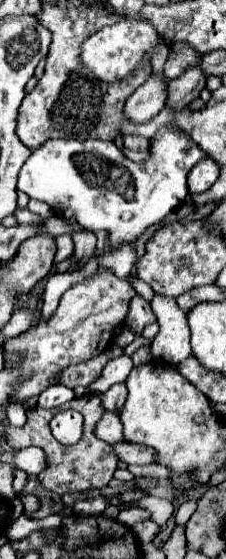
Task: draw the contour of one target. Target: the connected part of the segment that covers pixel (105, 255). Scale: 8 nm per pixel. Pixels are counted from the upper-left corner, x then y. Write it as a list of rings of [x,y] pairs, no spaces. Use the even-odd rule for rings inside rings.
[[[167,127],[167,129],[161,129],[153,143],[151,143],[151,157],[145,161],[145,163],[133,163],[129,159],[125,159],[121,155],[121,151],[117,149],[115,143],[109,143],[109,141],[77,141],[77,139],[49,139],[45,141],[45,145],[41,145],[39,149],[35,149],[31,153],[31,157],[25,161],[25,165],[21,167],[19,171],[19,183],[17,183],[17,189],[21,189],[23,193],[27,193],[31,199],[39,199],[39,201],[45,201],[51,205],[53,213],[57,217],[63,217],[65,221],[77,221],[81,227],[87,227],[87,229],[105,229],[109,231],[109,244],[103,250],[97,251],[92,258],[79,269],[75,271],[69,271],[69,273],[53,273],[49,275],[47,279],[47,285],[45,285],[45,293],[43,293],[43,317],[51,317],[55,307],[59,305],[59,299],[61,295],[73,287],[75,283],[81,283],[83,279],[89,279],[99,269],[107,269],[111,271],[113,275],[117,275],[119,279],[123,281],[129,281],[133,285],[133,289],[147,301],[153,299],[153,289],[149,289],[149,285],[145,285],[145,281],[141,281],[139,277],[133,277],[131,275],[131,269],[137,261],[137,249],[135,249],[135,241],[155,223],[163,221],[169,213],[175,211],[175,207],[179,207],[185,197],[187,197],[187,173],[191,167],[195,167],[199,161],[205,159],[205,153],[193,143],[189,141],[185,135],[177,133],[175,129]],[[99,161],[101,163],[101,179],[97,181],[91,181],[91,179],[85,179],[83,175],[83,167],[87,165],[87,169],[91,169],[91,165]],[[103,167],[107,167],[107,173],[109,173],[109,167],[123,167],[127,171],[127,197],[119,193],[119,189],[111,187],[111,185],[97,185],[97,183],[107,183],[109,181],[109,175],[103,177]]]

